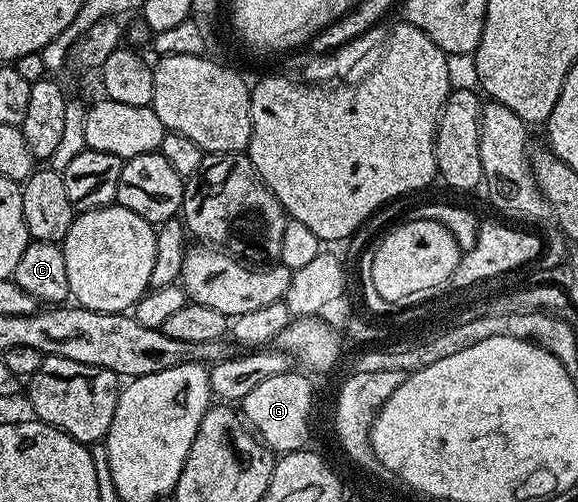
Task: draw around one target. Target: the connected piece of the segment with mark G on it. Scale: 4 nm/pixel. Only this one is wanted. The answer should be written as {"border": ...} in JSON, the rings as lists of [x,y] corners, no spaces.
{"border":[[[289,368],[282,376],[270,376],[253,388],[242,403],[242,418],[258,435],[261,442],[277,455],[305,449],[308,438],[308,413],[312,410],[312,386],[295,369]]]}

